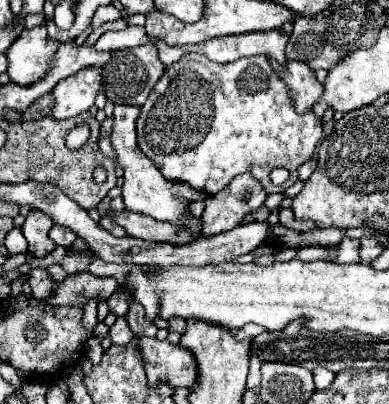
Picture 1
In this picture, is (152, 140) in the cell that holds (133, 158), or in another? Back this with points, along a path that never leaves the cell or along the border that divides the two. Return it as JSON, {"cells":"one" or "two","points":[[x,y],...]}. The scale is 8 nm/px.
{"cells":"two","points":[[140,107],[141,112],[136,120],[138,146],[145,154],[145,157],[150,158],[156,165],[156,168],[164,175],[164,178],[168,180]]}

